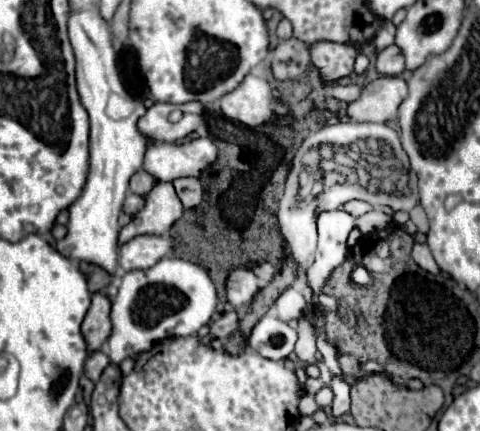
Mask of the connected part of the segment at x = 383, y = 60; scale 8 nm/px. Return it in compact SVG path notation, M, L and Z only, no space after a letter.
M391 44L377 54L377 70L383 76L399 76L405 70L405 58L399 46Z

